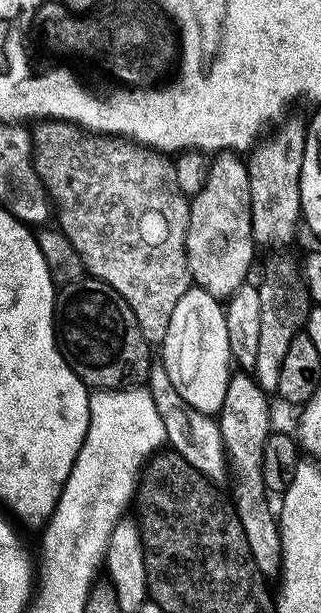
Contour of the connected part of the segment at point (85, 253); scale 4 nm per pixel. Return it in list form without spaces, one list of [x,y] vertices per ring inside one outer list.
[[[50,120],[36,125],[33,130],[33,141],[35,143],[35,167],[43,183],[47,186],[54,209],[57,211],[57,226],[62,230],[64,236],[77,248],[81,260],[85,260],[85,268],[88,275],[109,284],[113,292],[121,292],[121,296],[133,308],[133,316],[137,316],[137,324],[141,324],[141,332],[145,340],[152,347],[162,347],[166,334],[169,333],[169,323],[173,320],[173,311],[181,299],[193,289],[191,280],[191,269],[189,268],[189,256],[187,255],[187,233],[189,232],[189,220],[191,219],[191,202],[185,192],[181,192],[181,184],[177,182],[175,162],[166,154],[160,154],[158,150],[149,150],[145,146],[137,146],[126,138],[113,138],[101,134],[89,134],[78,126],[72,126],[69,122],[52,122]]]

